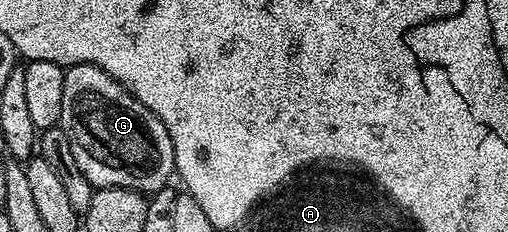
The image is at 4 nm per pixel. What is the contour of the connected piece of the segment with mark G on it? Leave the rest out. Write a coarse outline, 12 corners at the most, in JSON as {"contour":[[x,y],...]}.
{"contour":[[65,67],[60,123],[99,190],[152,195],[168,128],[108,72]]}

